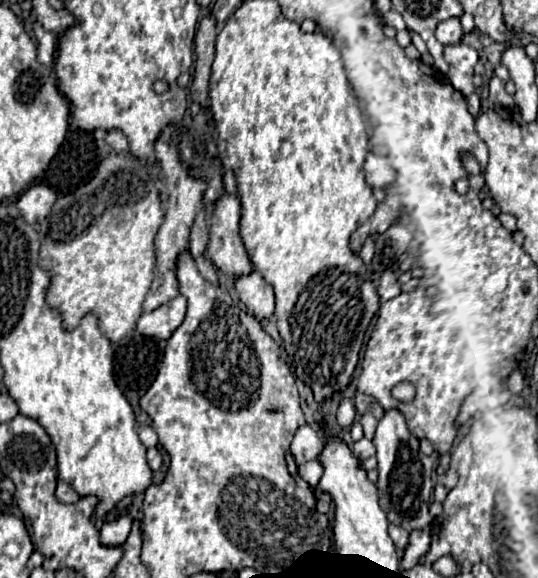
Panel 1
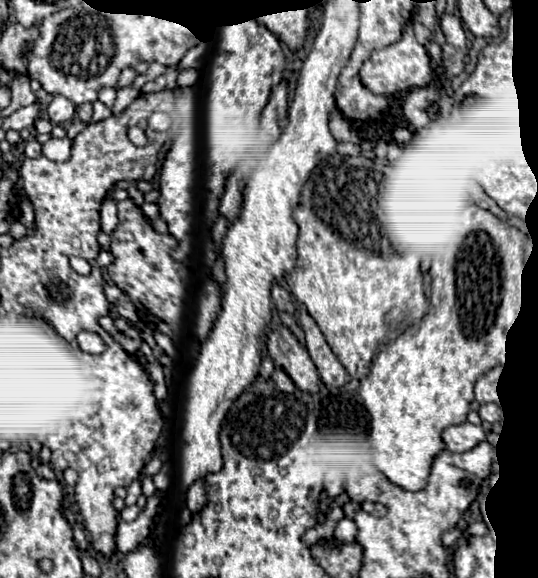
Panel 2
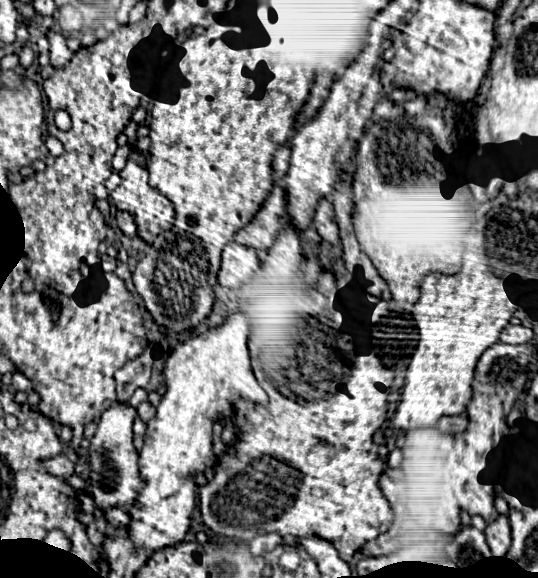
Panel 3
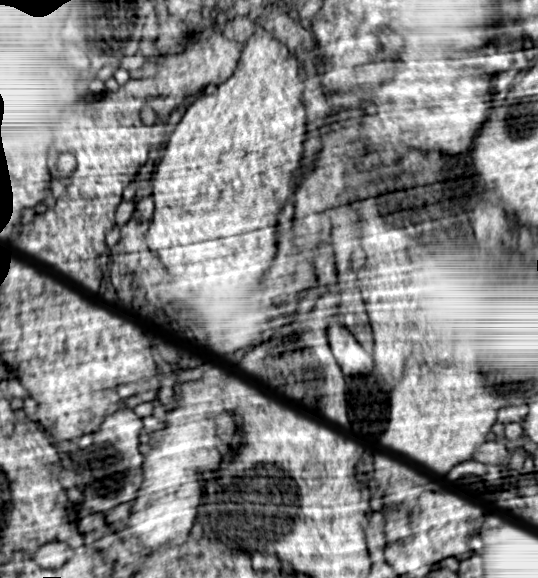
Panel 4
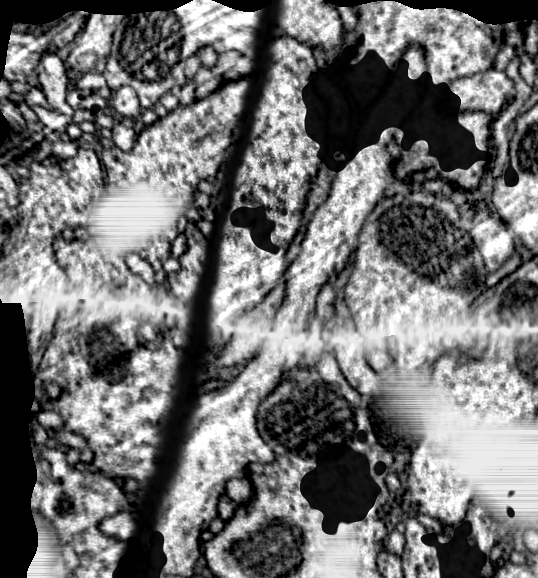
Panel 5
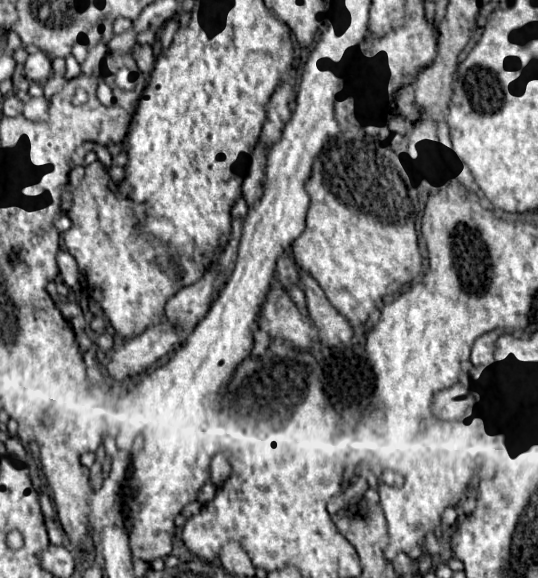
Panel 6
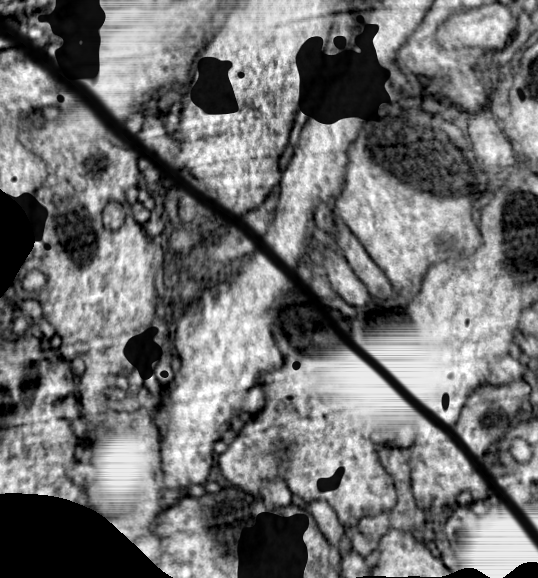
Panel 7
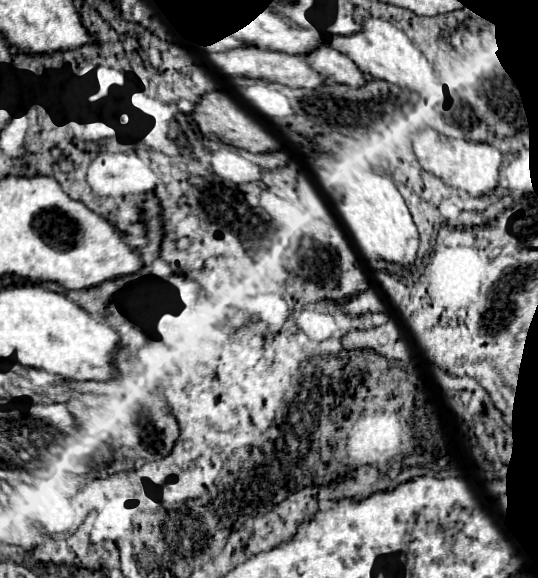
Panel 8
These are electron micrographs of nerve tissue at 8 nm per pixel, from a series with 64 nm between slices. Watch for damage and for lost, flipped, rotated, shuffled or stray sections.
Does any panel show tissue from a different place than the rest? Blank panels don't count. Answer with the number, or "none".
8

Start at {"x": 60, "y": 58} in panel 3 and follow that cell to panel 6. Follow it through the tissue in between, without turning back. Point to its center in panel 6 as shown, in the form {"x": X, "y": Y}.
{"x": 37, "y": 110}

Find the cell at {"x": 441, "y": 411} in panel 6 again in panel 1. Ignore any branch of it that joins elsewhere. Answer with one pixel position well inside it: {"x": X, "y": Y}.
{"x": 2, "y": 408}

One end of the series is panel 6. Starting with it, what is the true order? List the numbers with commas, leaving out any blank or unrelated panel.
6, 2, 7, 5, 3, 4, 1

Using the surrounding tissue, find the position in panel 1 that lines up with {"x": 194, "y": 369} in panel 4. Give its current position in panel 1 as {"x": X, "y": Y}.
{"x": 319, "y": 383}

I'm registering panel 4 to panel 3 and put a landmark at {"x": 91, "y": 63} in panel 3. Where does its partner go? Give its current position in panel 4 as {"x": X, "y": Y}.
{"x": 99, "y": 109}

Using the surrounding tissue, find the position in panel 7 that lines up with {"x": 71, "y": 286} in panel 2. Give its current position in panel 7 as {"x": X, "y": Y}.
{"x": 109, "y": 157}

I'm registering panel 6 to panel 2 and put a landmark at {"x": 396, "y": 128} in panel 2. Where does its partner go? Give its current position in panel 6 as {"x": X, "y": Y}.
{"x": 399, "y": 112}

